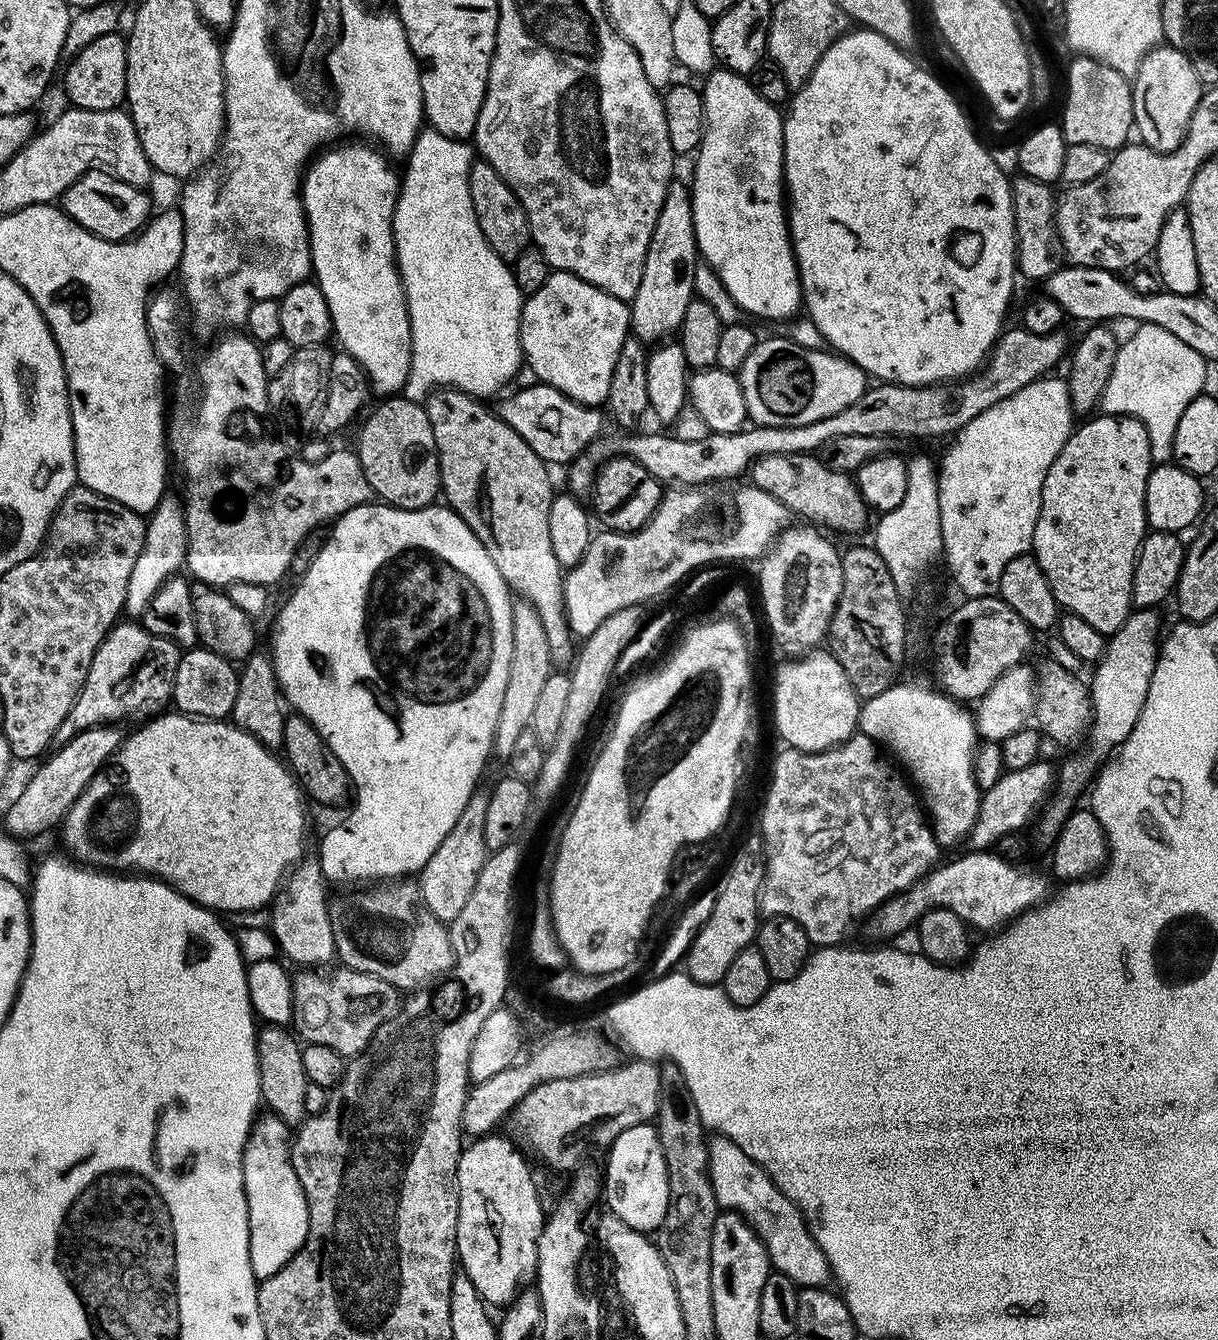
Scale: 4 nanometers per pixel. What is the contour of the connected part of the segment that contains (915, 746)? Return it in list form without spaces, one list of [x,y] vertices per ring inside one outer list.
[[[903,682],[891,684],[886,690],[882,690],[882,694],[861,703],[858,728],[863,735],[875,740],[897,761],[900,759],[908,767],[907,775],[922,797],[926,815],[933,832],[936,833],[936,843],[947,846],[947,844],[956,844],[959,840],[961,843],[972,831],[974,822],[978,818],[982,790],[976,785],[976,775],[972,765],[972,758],[976,755],[978,733],[973,713],[969,709],[967,712],[964,709],[967,707],[961,701],[952,699],[935,687],[932,688],[927,688],[924,684],[903,684]]]

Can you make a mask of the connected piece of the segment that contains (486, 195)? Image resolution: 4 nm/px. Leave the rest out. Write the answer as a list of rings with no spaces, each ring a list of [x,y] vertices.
[[[483,158],[472,161],[472,169],[468,172],[468,185],[470,186],[470,198],[474,202],[474,214],[478,218],[478,226],[490,242],[494,254],[502,258],[504,263],[511,266],[516,263],[518,254],[522,254],[532,244],[532,228],[528,225],[528,211],[518,202],[514,190],[506,186],[502,174],[490,166]]]

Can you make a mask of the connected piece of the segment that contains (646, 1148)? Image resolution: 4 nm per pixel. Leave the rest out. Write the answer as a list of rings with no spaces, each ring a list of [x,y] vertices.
[[[651,1123],[630,1126],[630,1130],[622,1130],[618,1138],[607,1149],[608,1165],[602,1171],[602,1200],[608,1203],[607,1211],[613,1216],[622,1218],[626,1226],[645,1234],[655,1233],[662,1218],[666,1218],[666,1202],[669,1202],[670,1188],[667,1185],[667,1166],[663,1158],[659,1134]]]

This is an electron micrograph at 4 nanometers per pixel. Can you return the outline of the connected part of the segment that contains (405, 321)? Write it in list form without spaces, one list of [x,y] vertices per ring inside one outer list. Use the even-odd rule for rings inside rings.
[[[368,142],[356,143],[360,144],[341,143],[336,146],[341,148],[321,151],[305,171],[302,199],[304,217],[308,219],[312,270],[315,283],[320,285],[322,294],[326,294],[334,336],[340,339],[339,347],[364,367],[373,393],[396,394],[408,381],[412,365],[408,300],[404,296],[404,281],[396,267],[396,244],[392,241],[392,219],[402,180],[392,169],[393,161],[383,151]]]

